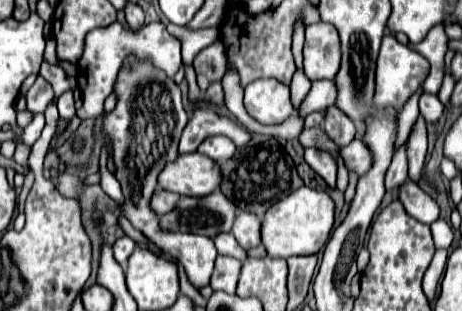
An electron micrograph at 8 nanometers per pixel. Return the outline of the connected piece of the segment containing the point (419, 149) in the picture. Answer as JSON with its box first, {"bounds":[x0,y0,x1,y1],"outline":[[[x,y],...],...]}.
{"bounds":[407,117,427,181],"outline":[[[417,117],[409,139],[407,139],[407,157],[409,157],[409,177],[413,181],[423,179],[423,163],[425,163],[425,153],[427,153],[427,127],[425,119]]]}

